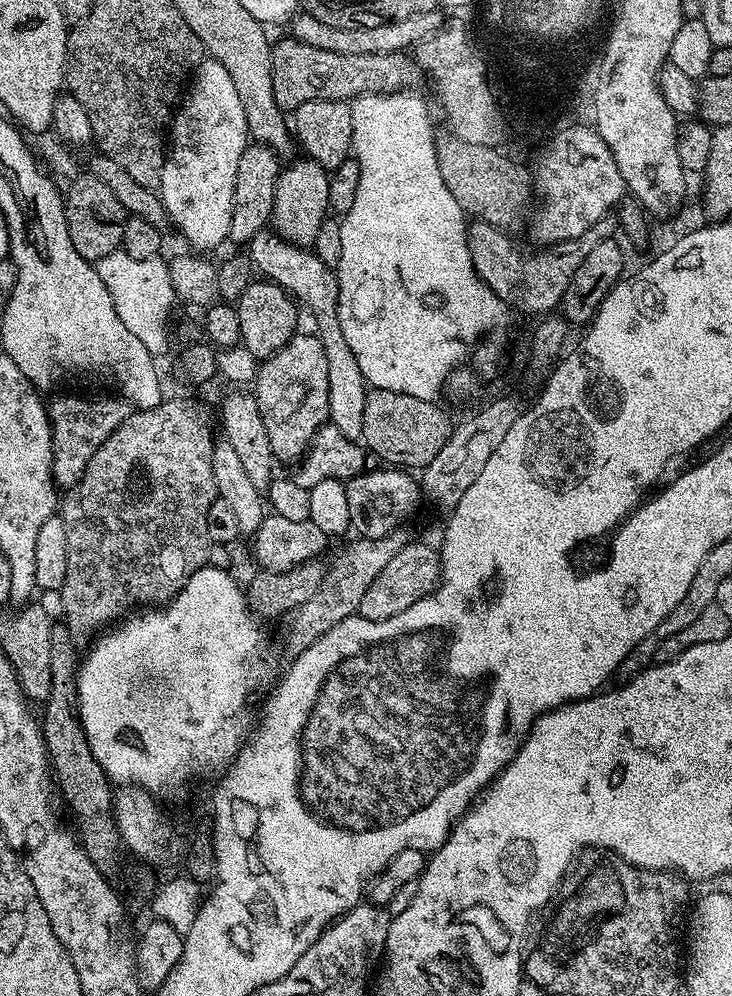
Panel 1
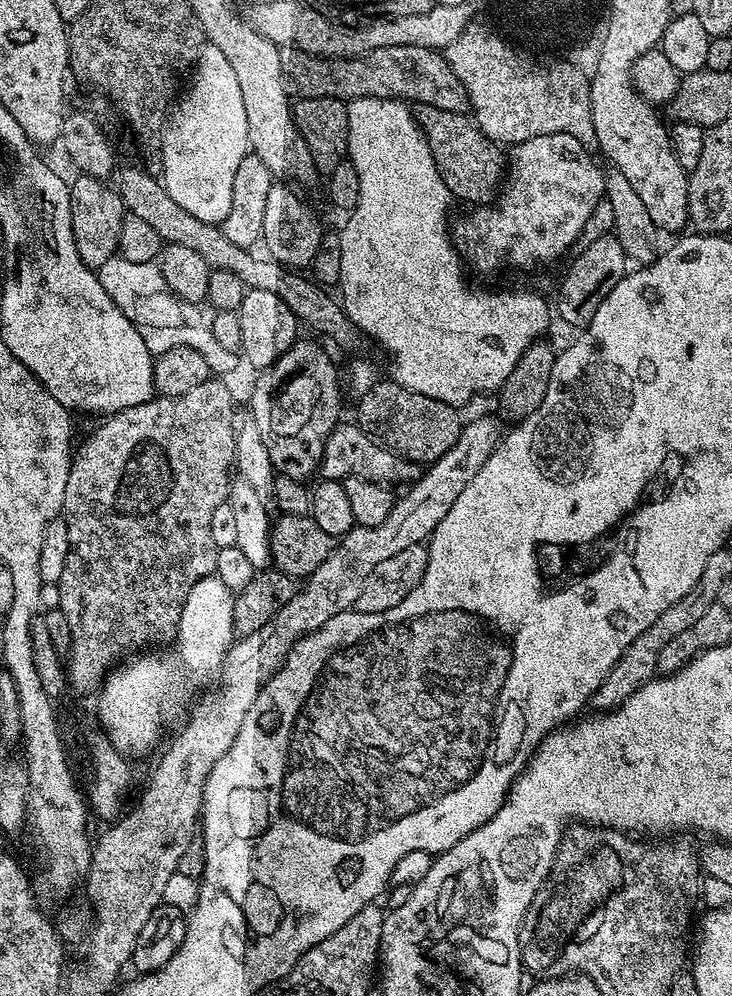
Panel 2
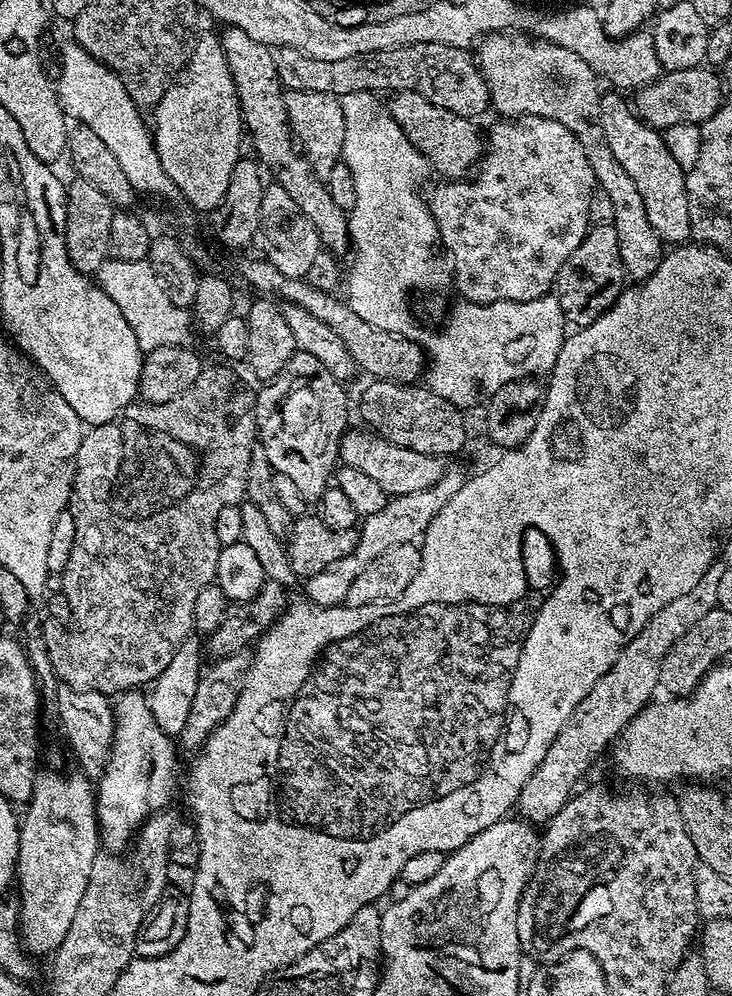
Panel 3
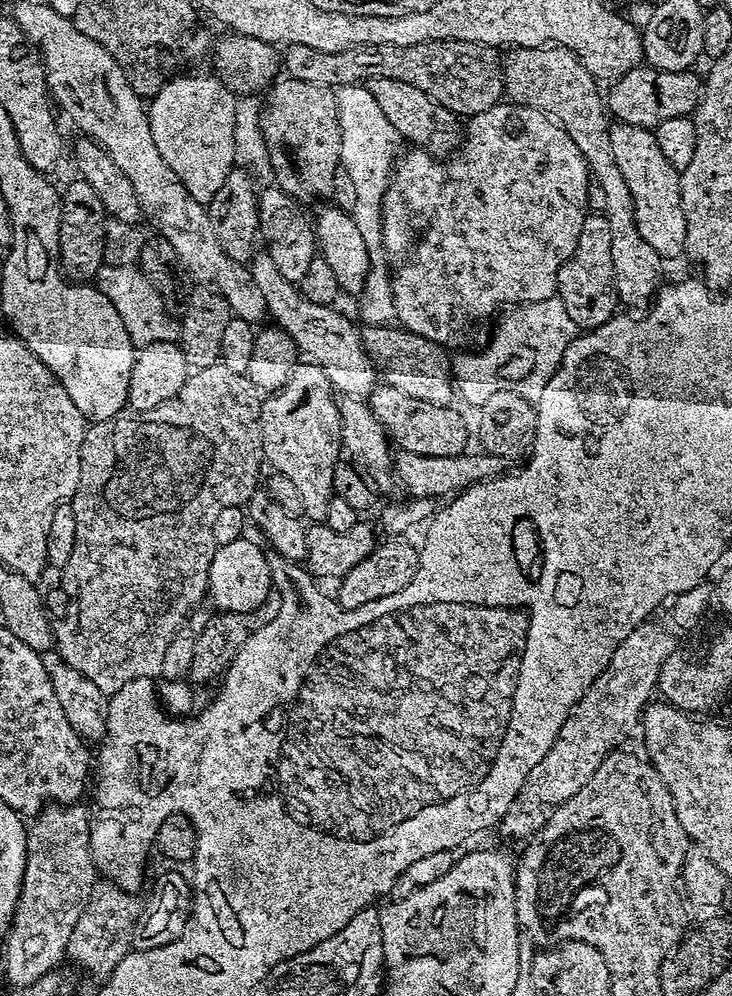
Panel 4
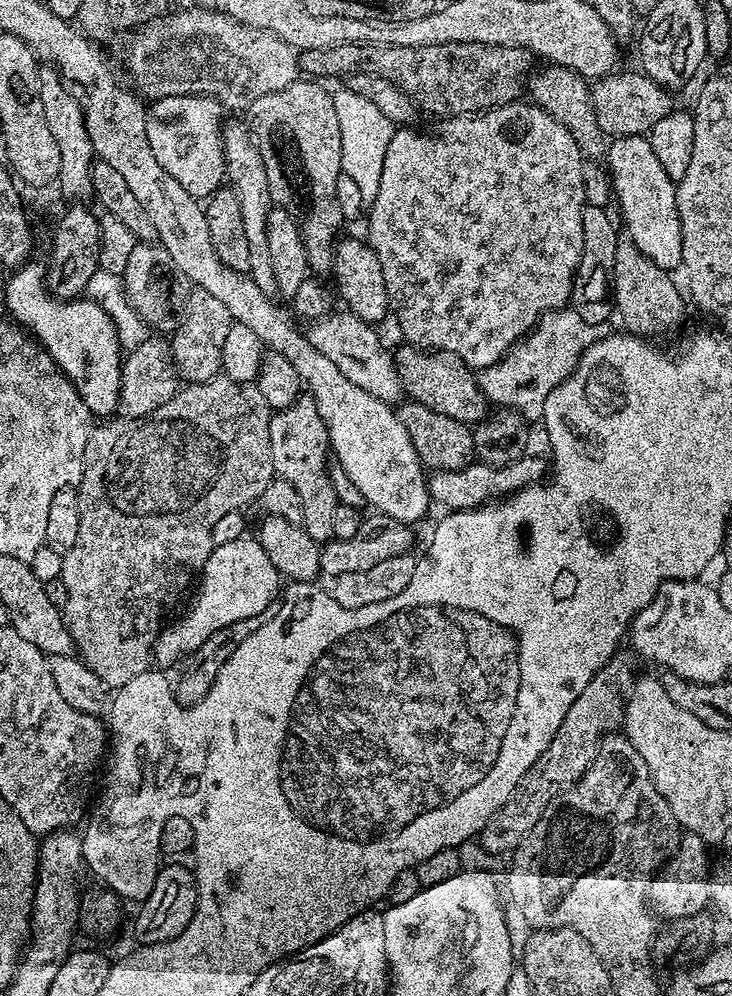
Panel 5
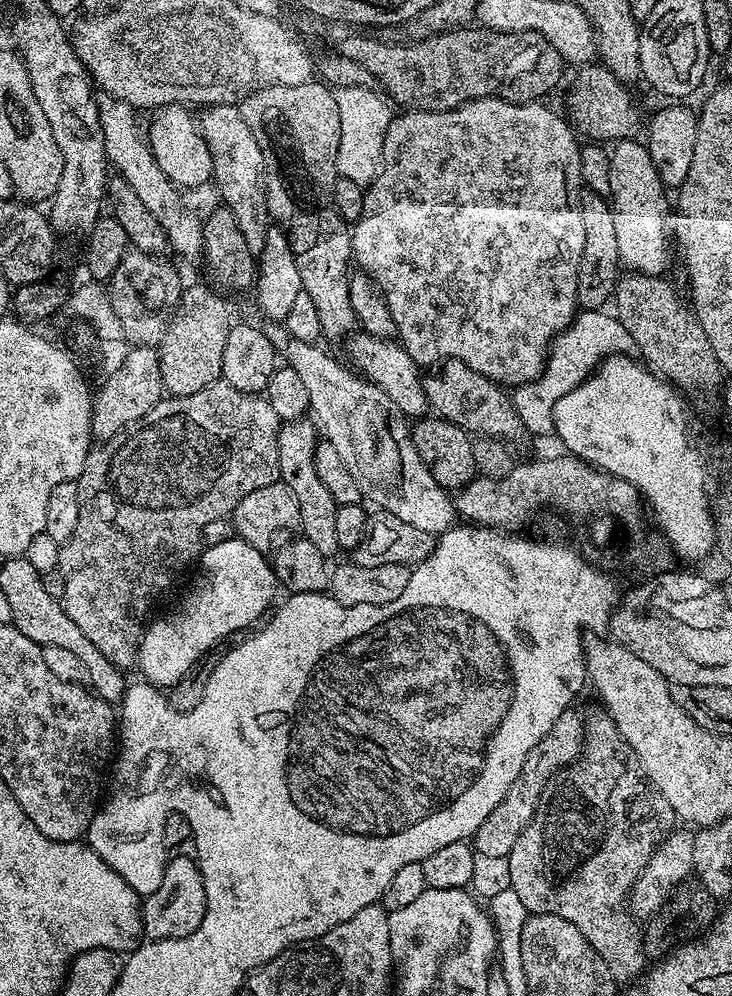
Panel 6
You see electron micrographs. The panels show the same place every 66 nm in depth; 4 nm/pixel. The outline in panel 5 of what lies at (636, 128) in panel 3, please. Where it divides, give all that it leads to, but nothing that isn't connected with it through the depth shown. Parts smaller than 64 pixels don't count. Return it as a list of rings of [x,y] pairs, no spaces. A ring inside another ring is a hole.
[[[618,136],[607,145],[606,148],[606,168],[610,173],[612,181],[612,194],[615,203],[620,203],[620,216],[622,228],[626,231],[627,239],[638,246],[638,250],[646,258],[654,262],[654,266],[665,270],[679,269],[682,265],[682,226],[678,218],[678,202],[676,201],[677,181],[662,170],[658,163],[658,157],[654,154],[654,146],[644,136]]]

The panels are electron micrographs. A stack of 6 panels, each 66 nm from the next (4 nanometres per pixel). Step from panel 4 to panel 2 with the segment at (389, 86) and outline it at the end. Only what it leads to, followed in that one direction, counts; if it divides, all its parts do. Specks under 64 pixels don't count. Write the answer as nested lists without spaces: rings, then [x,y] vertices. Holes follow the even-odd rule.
[[[416,104],[414,115],[416,125],[430,146],[438,174],[449,193],[455,199],[457,196],[460,200],[469,200],[472,206],[491,201],[506,175],[506,156],[500,153],[503,152],[501,145],[486,139],[475,123],[459,112],[438,110],[438,106],[429,104]]]

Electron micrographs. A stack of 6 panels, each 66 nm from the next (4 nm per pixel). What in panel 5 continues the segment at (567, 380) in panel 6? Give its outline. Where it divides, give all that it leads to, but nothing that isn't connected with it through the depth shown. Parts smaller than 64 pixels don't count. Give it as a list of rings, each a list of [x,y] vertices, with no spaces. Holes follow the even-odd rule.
[[[571,310],[546,312],[536,327],[517,342],[503,359],[479,373],[478,387],[493,405],[500,404],[496,406],[519,412],[528,422],[543,421],[550,390],[572,375],[580,356],[601,336],[601,329],[597,325],[586,323]]]

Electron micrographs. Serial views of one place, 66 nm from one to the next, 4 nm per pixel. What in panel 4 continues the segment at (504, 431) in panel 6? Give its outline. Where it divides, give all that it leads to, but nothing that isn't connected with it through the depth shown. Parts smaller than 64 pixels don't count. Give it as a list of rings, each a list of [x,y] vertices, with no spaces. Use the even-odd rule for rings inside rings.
[[[368,326],[362,332],[364,349],[376,367],[379,379],[418,402],[449,407],[452,396],[454,400],[454,377],[449,353],[441,345],[414,335],[413,332],[391,332],[390,329],[388,326]]]

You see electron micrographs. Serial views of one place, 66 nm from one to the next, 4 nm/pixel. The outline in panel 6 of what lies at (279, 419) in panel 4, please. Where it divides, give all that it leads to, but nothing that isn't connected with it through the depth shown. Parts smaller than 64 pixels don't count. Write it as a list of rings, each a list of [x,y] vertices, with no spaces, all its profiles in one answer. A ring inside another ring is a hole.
[[[311,419],[290,420],[280,425],[278,434],[278,466],[280,480],[294,494],[300,511],[299,531],[303,539],[310,541],[326,558],[341,551],[338,546],[336,509],[338,505],[330,498],[330,490],[318,478],[318,466],[314,466],[318,428]]]

